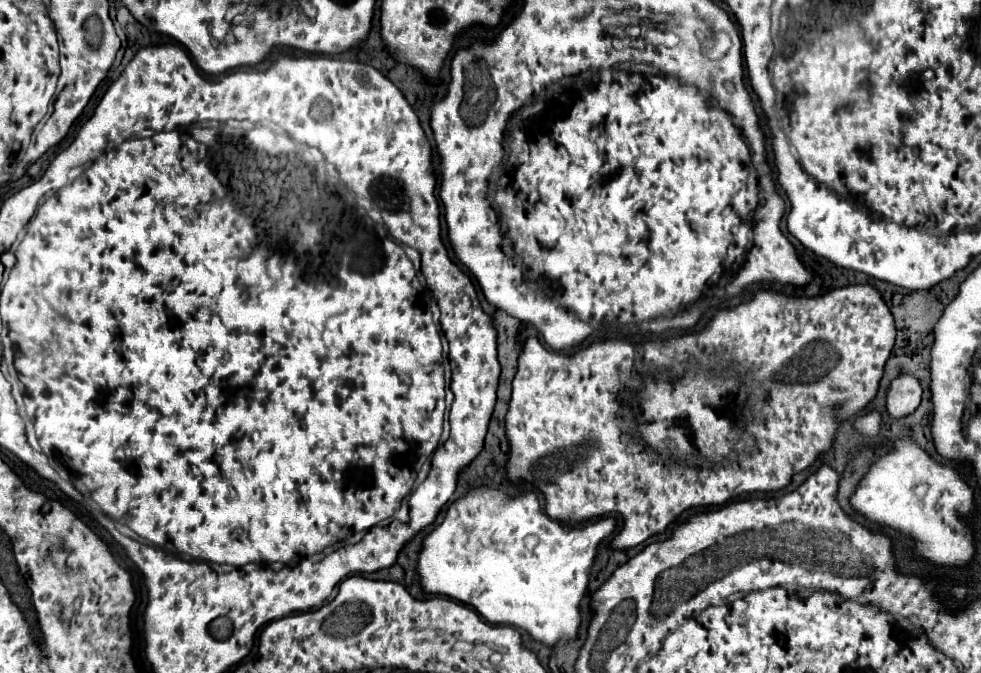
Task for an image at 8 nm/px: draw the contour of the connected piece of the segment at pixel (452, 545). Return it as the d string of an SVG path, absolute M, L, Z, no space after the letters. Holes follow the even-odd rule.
M490 484L468 488L466 496L450 504L442 524L426 534L422 542L416 566L420 586L426 594L440 594L470 604L490 624L522 628L532 640L554 648L558 642L578 638L582 624L580 602L588 592L590 570L596 562L596 548L614 532L614 528L614 518L586 522L582 524L582 530L568 528L544 514L536 490L524 490L520 496L512 498L508 492ZM526 538L534 538L534 544L526 546Z

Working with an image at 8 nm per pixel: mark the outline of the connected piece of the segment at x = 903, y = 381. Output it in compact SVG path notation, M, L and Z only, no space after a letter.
M900 374L890 384L886 408L890 416L902 418L902 416L912 414L918 408L920 398L922 398L920 380L914 374Z

